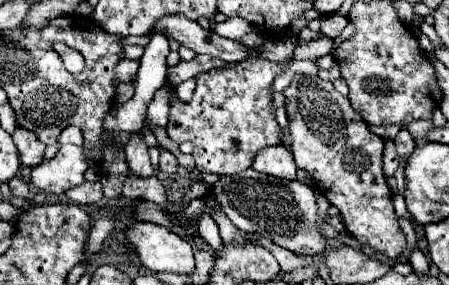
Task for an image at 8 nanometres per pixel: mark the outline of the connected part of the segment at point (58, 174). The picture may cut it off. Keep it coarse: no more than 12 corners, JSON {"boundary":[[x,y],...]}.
{"boundary":[[61,145],[33,167],[31,183],[45,193],[67,193],[95,163],[89,151]]}

